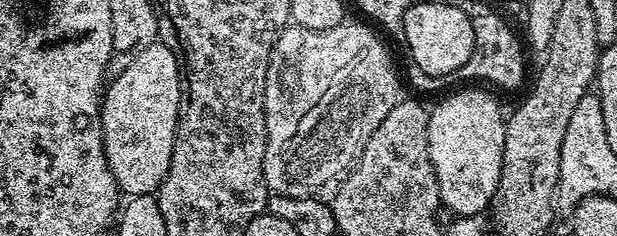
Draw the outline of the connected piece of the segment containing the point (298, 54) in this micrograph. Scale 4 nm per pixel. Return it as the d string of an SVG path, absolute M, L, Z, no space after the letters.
M345 22L330 30L289 26L274 42L266 70L264 95L264 180L268 183L269 193L315 200L335 196L340 181L359 162L362 150L366 150L370 134L382 126L382 118L386 118L401 99L392 56L387 46L371 32L372 28L364 24Z

